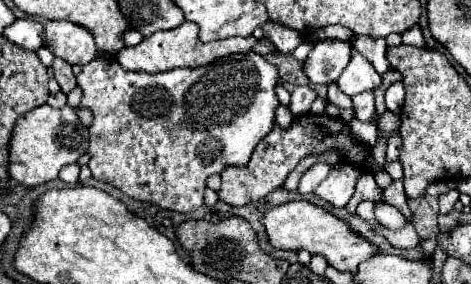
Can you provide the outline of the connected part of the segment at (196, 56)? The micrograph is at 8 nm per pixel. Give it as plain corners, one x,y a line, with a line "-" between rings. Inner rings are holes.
184,21
176,29
168,31
156,31
150,37
144,37
138,45
134,47
124,47
120,53
116,53
116,61
128,69
128,71
144,71
144,73
162,73
170,71
176,67
202,67
208,65
220,57
232,55
232,53
244,53
252,51
256,39
254,37
228,37
222,41
212,41
212,43
202,43
198,41
198,31
194,23

